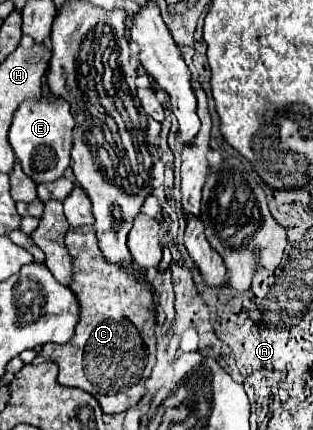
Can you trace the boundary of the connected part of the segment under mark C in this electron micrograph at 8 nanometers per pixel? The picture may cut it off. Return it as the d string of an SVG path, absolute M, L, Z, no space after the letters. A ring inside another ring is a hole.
M93 225L69 229L65 247L73 259L69 289L75 291L79 299L81 319L69 343L43 345L41 357L59 365L61 385L93 393L103 413L123 413L141 401L145 381L155 365L157 309L153 303L153 287L145 279L145 269L127 273L103 257Z

